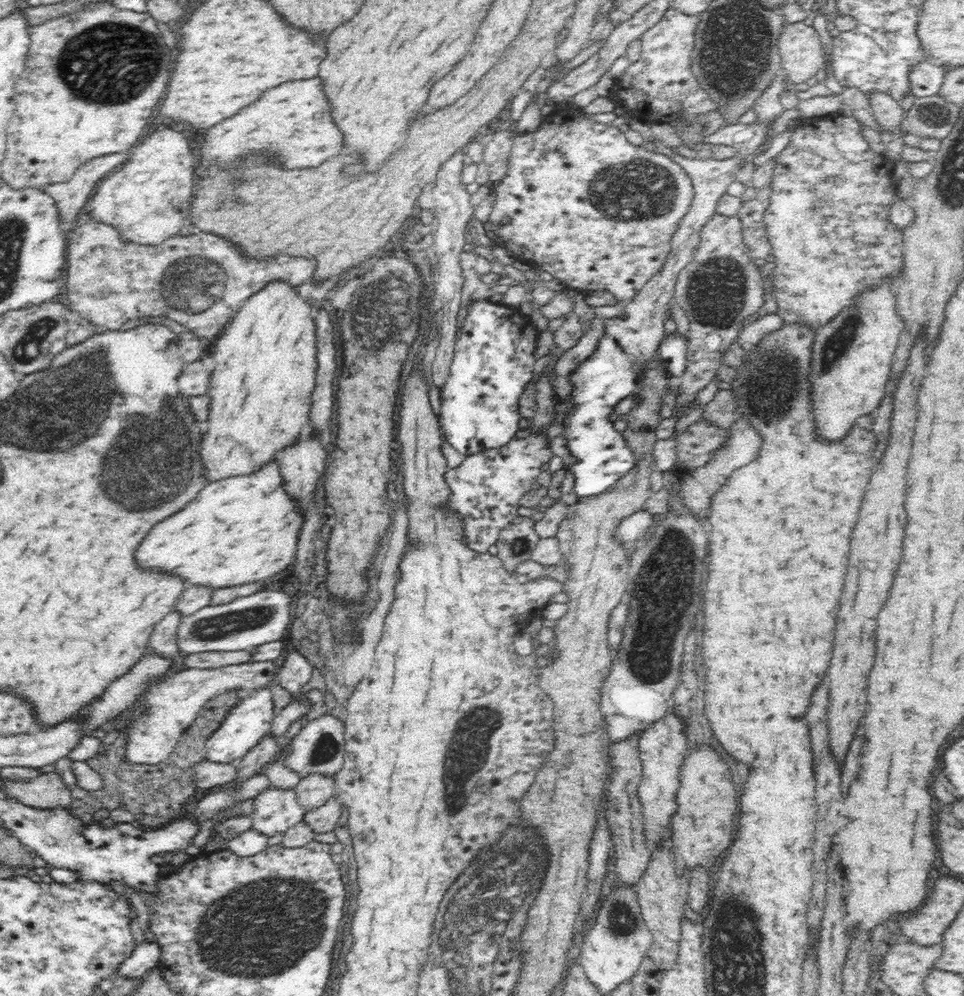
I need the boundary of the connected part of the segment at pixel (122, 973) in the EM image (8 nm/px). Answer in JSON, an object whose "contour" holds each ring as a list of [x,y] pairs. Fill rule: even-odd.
{"contour":[[[142,941],[132,952],[132,956],[122,962],[115,977],[140,980],[152,968],[159,967],[161,958],[162,949],[156,942]]]}

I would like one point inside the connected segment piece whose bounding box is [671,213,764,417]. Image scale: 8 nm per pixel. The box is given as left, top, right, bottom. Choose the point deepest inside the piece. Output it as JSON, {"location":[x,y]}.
{"location":[720,287]}

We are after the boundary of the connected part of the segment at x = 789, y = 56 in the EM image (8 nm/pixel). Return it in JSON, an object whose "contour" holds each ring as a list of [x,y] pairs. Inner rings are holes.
{"contour":[[[803,22],[783,26],[777,47],[781,53],[781,72],[794,85],[806,82],[823,68],[823,48],[813,26]]]}

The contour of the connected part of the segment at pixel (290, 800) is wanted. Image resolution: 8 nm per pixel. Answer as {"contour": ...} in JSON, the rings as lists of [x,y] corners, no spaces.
{"contour":[[[266,788],[257,795],[252,804],[251,820],[256,832],[272,838],[283,834],[294,824],[303,820],[305,808],[297,801],[294,789]]]}

